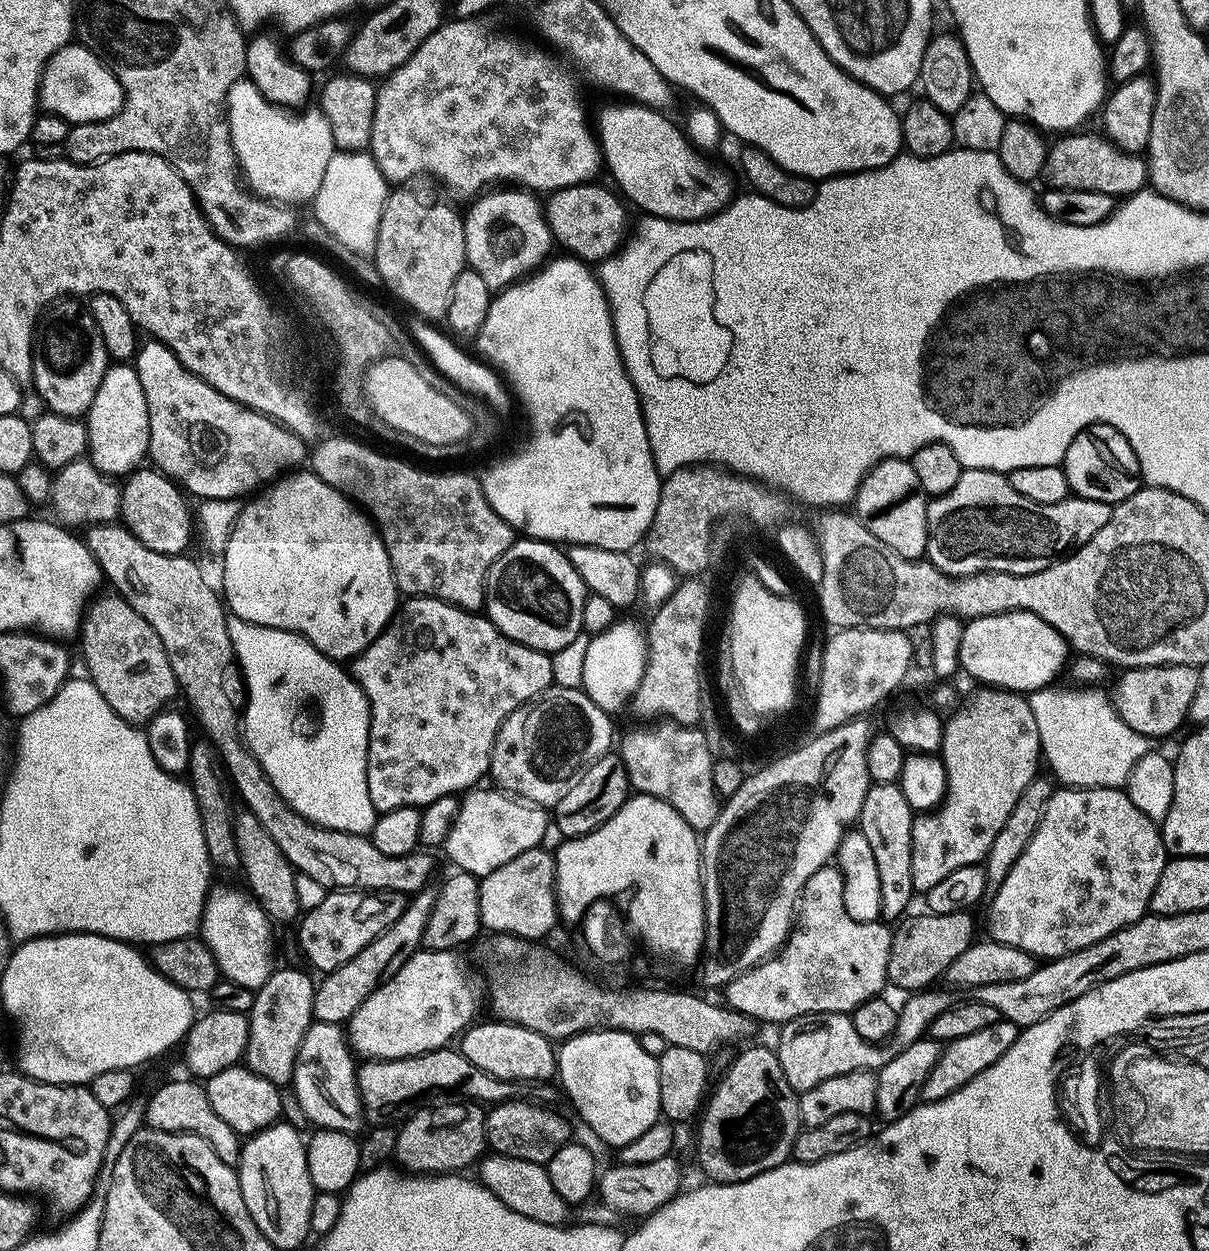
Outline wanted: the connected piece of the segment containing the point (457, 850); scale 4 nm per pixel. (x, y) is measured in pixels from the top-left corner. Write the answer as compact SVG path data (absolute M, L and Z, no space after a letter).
M500 790L480 791L469 791L463 797L446 843L449 858L457 864L455 867L477 878L494 874L494 870L514 862L514 858L541 847L548 828L550 832L550 816L545 809L529 806Z

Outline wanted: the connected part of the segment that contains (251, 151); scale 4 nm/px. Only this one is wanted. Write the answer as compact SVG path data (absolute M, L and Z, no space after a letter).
M245 78L237 82L228 95L228 124L232 127L236 163L247 187L261 200L297 206L308 204L312 199L313 203L319 197L326 182L326 170L330 170L330 162L338 154L330 122L319 107L293 114L279 104L271 104L262 90Z

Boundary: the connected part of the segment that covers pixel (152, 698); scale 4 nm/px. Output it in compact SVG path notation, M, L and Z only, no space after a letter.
M111 595L93 599L84 617L82 637L84 636L84 664L88 667L86 676L100 691L102 698L110 702L118 718L133 726L147 726L160 712L173 707L172 699L181 695L180 683L174 674L174 666L170 666L170 654L166 654L166 646L162 646L162 638L158 638L154 626L150 626L150 622L146 622L138 610L130 607L123 596Z

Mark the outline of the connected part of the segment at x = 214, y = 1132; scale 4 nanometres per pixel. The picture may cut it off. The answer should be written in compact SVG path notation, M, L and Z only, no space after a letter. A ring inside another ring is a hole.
M195 1079L176 1080L173 1084L164 1084L152 1096L152 1101L146 1104L146 1124L153 1132L169 1132L202 1138L226 1162L226 1166L239 1169L242 1137L230 1130L227 1122L214 1110L208 1097L208 1089ZM196 1083L196 1084L195 1084Z

